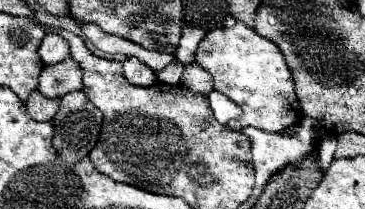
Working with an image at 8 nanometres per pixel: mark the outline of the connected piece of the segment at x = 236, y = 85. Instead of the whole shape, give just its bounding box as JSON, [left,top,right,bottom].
[194,22,304,132]

